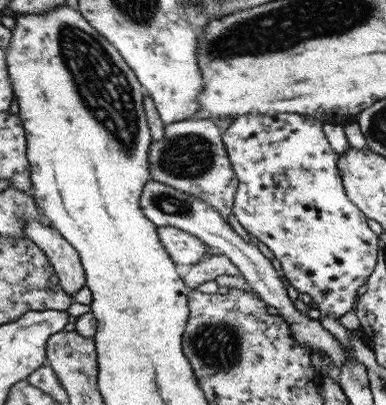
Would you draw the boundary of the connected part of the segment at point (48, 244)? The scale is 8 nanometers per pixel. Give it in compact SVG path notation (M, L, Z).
M26 221L25 236L45 255L52 266L62 291L71 297L85 284L84 272L77 252L50 225L42 222Z

